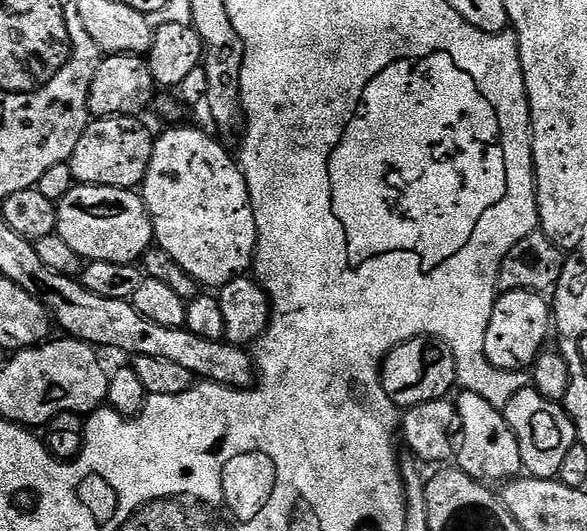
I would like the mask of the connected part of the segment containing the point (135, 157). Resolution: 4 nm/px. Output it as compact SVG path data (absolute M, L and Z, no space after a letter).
M102 117L89 120L70 162L72 180L81 185L101 185L135 190L143 186L150 167L154 133L136 117Z

